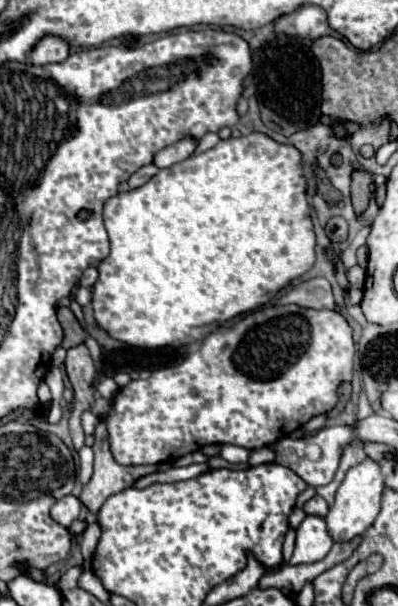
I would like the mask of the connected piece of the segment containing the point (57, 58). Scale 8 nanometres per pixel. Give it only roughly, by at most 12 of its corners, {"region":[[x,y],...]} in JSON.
{"region":[[44,36],[32,48],[36,66],[64,62],[70,46],[60,36]]}

